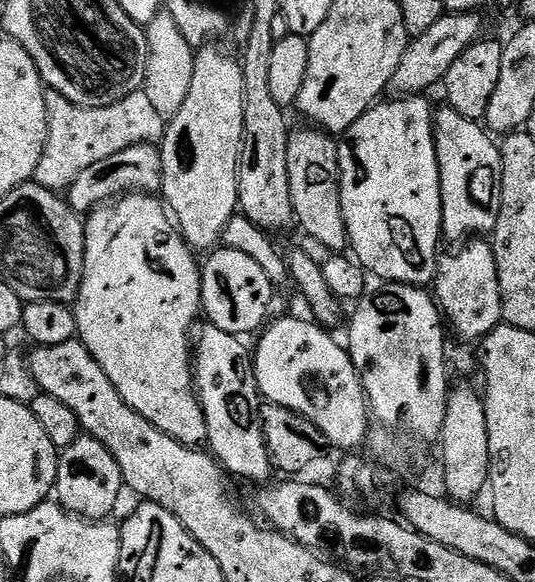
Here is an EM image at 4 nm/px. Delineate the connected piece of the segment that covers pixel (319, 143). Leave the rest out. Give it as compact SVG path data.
M303 125L300 131L292 130L289 134L289 197L293 201L295 223L303 235L314 237L321 241L325 249L333 253L343 253L348 250L347 230L345 229L345 213L341 209L341 169L339 168L339 139L336 136L319 130L314 125Z

